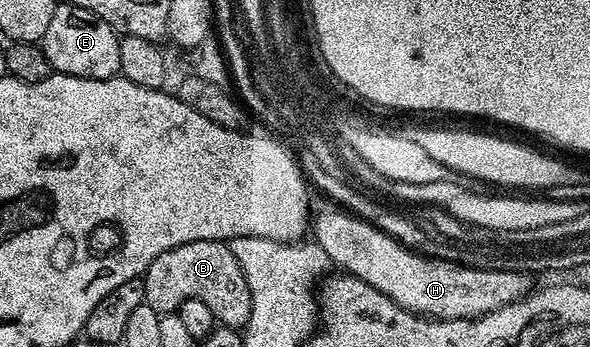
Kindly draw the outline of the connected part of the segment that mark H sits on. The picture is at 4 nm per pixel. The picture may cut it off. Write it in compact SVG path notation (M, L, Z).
M346 210L338 212L322 212L313 217L312 240L328 254L331 265L341 270L347 276L355 276L368 286L380 290L380 294L388 294L392 302L410 312L417 312L420 316L428 316L436 320L472 320L492 310L502 308L505 304L511 304L521 300L531 291L531 277L524 272L497 272L494 268L475 268L462 262L431 258L426 254L419 254L415 249L406 247L401 240L396 240L374 227L369 220L361 216L351 214Z

